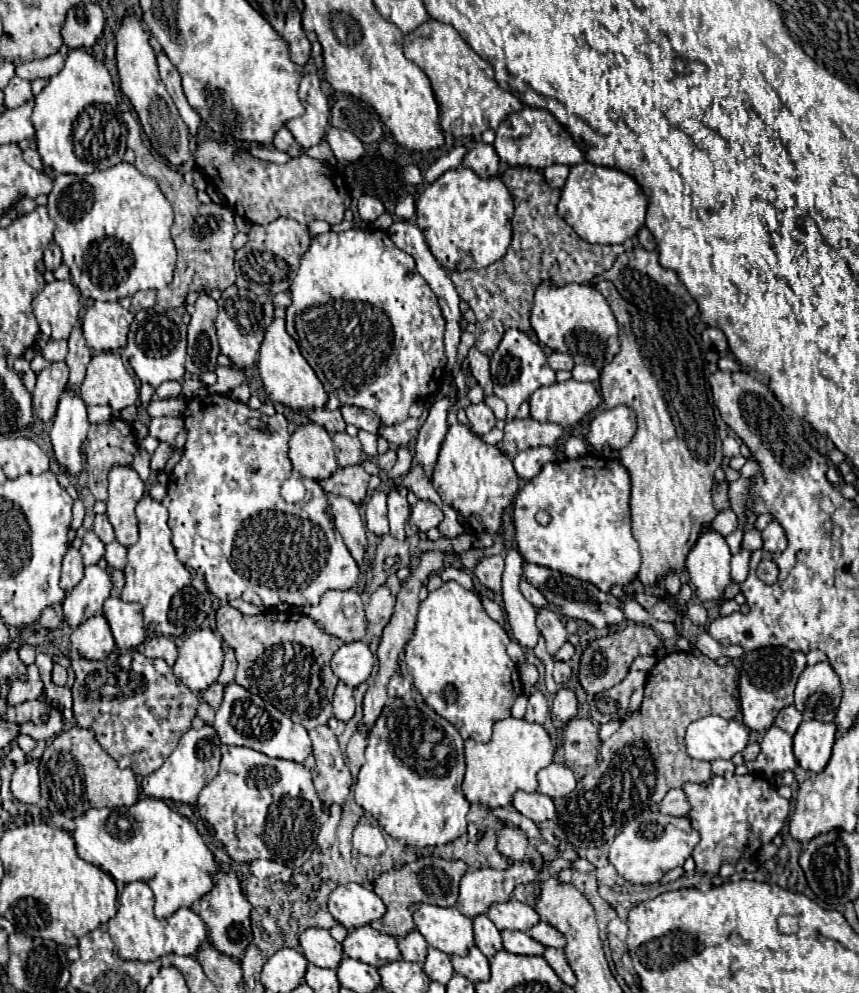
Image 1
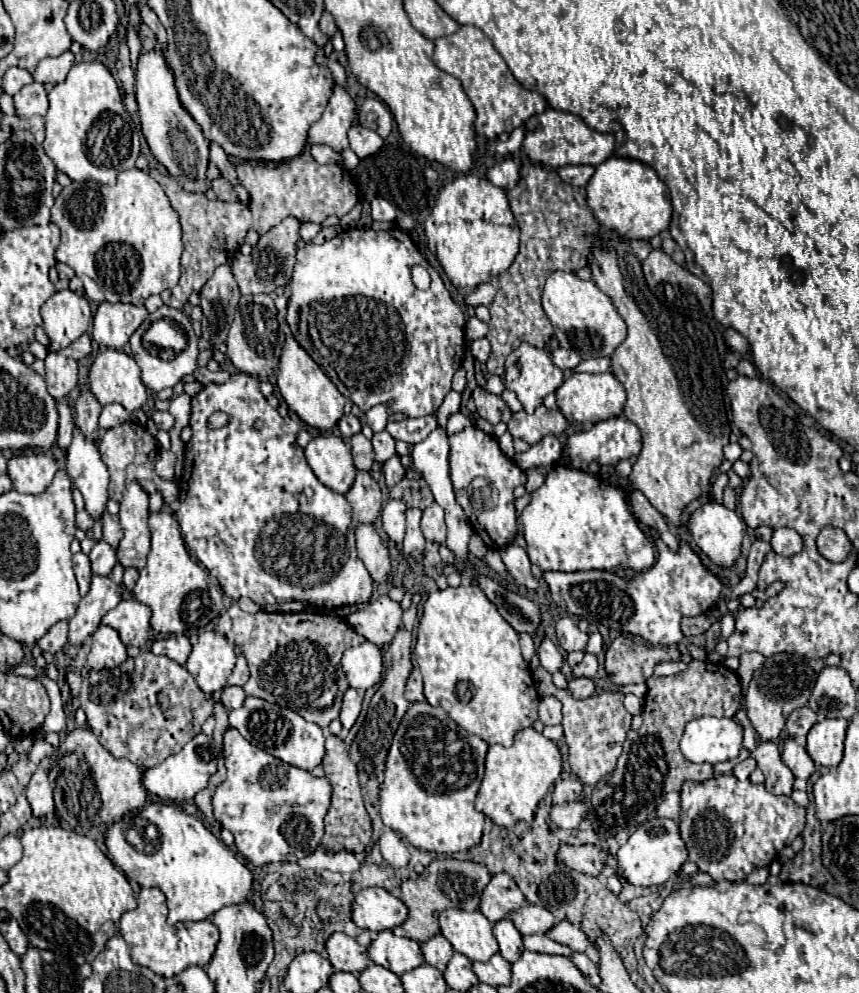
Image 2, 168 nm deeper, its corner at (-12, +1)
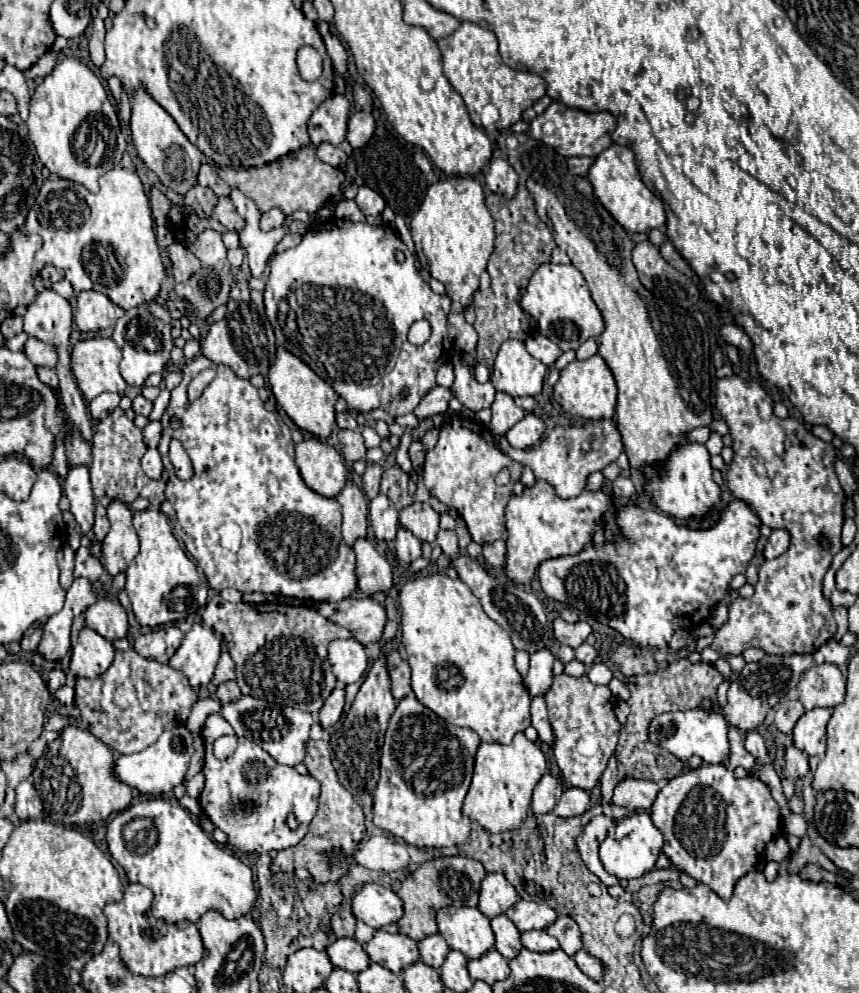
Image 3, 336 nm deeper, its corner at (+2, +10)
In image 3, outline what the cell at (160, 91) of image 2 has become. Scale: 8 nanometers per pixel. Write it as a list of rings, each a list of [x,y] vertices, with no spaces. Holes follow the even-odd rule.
[[[137,90],[131,102],[131,138],[137,148],[137,156],[167,188],[185,196],[197,184],[197,174],[203,160],[201,150],[185,138],[175,120],[145,90]]]

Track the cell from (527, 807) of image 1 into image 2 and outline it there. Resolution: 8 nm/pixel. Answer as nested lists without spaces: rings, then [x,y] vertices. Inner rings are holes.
[[[581,801],[561,803],[561,805],[551,805],[549,819],[561,829],[575,829],[583,821],[585,813],[587,813],[587,807]]]

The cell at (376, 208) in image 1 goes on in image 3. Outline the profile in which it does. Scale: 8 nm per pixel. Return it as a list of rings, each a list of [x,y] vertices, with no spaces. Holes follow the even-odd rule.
[[[369,186],[359,188],[359,194],[357,194],[355,202],[357,202],[357,206],[361,208],[361,212],[365,216],[377,216],[385,208],[385,200],[375,190],[371,190]]]

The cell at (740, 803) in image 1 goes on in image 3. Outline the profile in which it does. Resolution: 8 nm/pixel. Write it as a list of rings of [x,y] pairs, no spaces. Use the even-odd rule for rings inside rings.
[[[703,764],[669,780],[649,814],[665,838],[661,852],[671,864],[725,900],[731,898],[733,886],[757,866],[767,842],[781,832],[779,806],[769,786],[757,776],[739,780],[723,764]]]

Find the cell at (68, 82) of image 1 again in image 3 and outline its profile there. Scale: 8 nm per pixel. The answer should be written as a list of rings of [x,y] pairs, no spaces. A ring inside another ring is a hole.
[[[65,58],[53,68],[53,72],[49,76],[45,76],[43,84],[39,84],[35,88],[35,94],[29,104],[27,128],[29,128],[29,138],[35,144],[43,166],[49,172],[57,174],[59,178],[83,184],[91,192],[97,192],[99,190],[97,178],[103,172],[107,172],[107,166],[103,166],[103,152],[101,152],[101,164],[99,162],[87,164],[87,160],[81,162],[71,150],[71,140],[73,140],[77,128],[81,126],[81,122],[89,114],[101,114],[103,118],[107,118],[109,130],[121,130],[117,112],[115,112],[113,104],[109,102],[109,96],[101,84],[101,80],[77,58]]]

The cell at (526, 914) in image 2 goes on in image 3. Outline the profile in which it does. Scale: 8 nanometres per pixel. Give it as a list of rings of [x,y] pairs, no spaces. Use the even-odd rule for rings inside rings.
[[[519,900],[517,904],[513,904],[505,916],[521,930],[543,930],[547,926],[551,926],[557,920],[557,912],[549,906],[541,906],[537,902],[527,902],[527,900]]]

